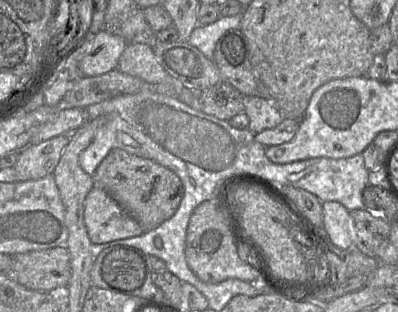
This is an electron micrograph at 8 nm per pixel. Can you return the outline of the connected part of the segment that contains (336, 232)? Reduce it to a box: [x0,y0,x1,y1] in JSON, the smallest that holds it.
[322,201,355,250]

